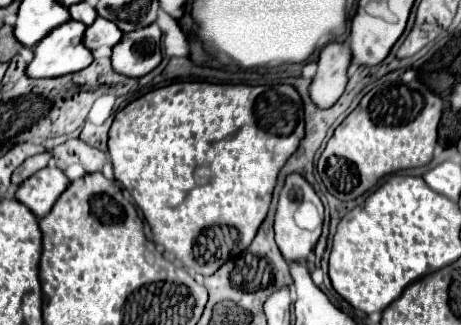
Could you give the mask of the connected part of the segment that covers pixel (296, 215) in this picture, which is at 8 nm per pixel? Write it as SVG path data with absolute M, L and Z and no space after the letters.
M290 173L280 191L276 223L274 223L276 243L288 263L304 261L308 257L308 253L312 251L312 247L316 245L316 241L322 233L322 219L324 219L324 205L320 201L320 197L316 195L314 187L300 173Z

